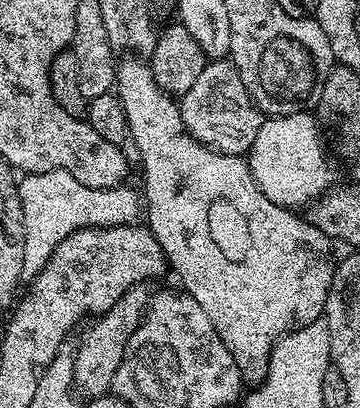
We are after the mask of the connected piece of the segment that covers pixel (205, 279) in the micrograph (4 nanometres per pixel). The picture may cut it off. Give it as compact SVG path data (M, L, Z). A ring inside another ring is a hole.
M138 56L123 58L126 59L123 62L121 59L116 66L116 93L118 99L124 104L124 112L128 116L132 146L134 142L135 148L138 149L138 158L142 161L142 178L146 181L144 218L146 214L147 219L145 218L145 221L165 252L172 274L174 270L175 276L182 281L180 283L181 289L190 294L192 300L196 300L196 304L200 304L200 308L204 308L208 320L212 320L212 328L216 328L216 336L220 336L220 340L224 340L224 348L228 348L228 352L232 352L232 360L236 360L236 368L242 373L243 383L261 384L266 379L268 360L274 345L290 331L299 330L300 327L319 321L323 317L326 309L326 293L332 284L336 265L336 257L334 258L333 252L330 251L331 239L327 238L324 232L320 232L320 228L313 226L303 215L301 218L298 215L301 213L272 204L272 200L268 200L268 196L264 196L264 192L260 192L250 171L249 161L245 157L213 150L211 146L205 146L203 142L192 137L182 119L181 105L176 101L175 95L164 92L164 88L160 88L160 84L156 84L149 61Z

